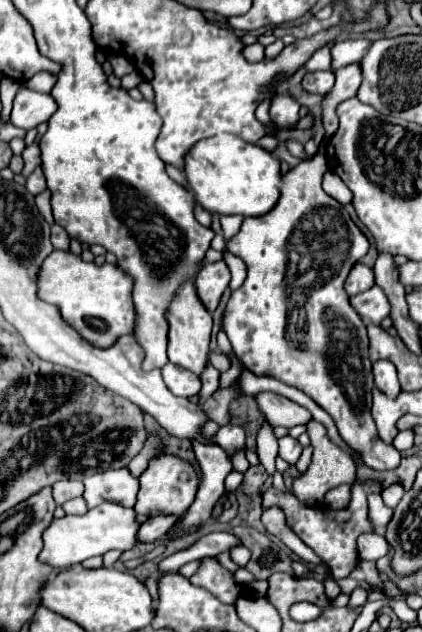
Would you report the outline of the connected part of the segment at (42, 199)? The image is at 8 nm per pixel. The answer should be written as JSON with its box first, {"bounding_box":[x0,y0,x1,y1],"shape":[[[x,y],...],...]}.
{"bounding_box":[36,190,54,224],"shape":[[[44,190],[42,194],[38,194],[38,196],[36,196],[36,206],[38,206],[40,214],[46,218],[46,222],[48,222],[48,224],[52,224],[52,222],[54,222],[54,220],[52,220],[52,212],[50,212],[50,198],[50,190]]]}

